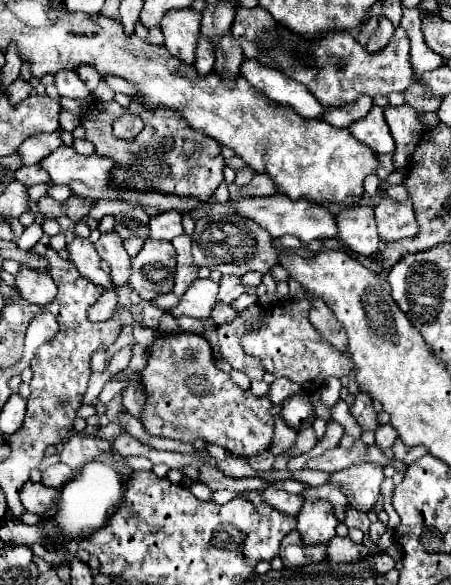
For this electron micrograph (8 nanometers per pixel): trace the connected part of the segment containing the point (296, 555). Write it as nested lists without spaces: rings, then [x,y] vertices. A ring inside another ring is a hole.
[[[298,532],[288,534],[282,544],[280,544],[280,558],[284,560],[286,566],[306,566],[306,564],[314,564],[324,560],[324,544],[322,546],[294,546],[294,544],[302,544]]]

